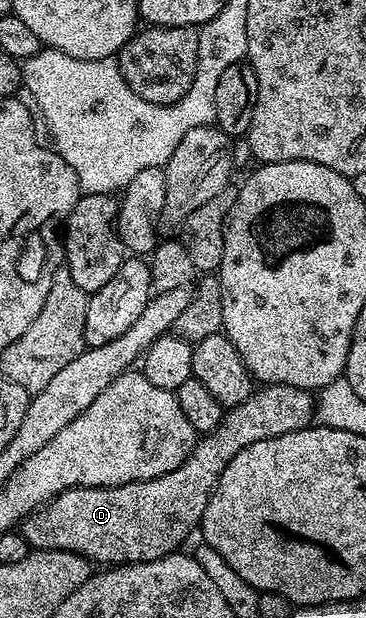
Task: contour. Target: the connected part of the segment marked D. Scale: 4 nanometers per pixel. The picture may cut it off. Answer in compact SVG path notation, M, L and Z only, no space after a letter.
M268 384L252 391L245 402L226 409L221 422L213 431L200 435L195 442L195 449L169 474L161 474L152 480L138 480L128 484L118 484L115 488L70 488L47 501L36 512L30 512L22 521L21 531L32 549L45 552L75 552L89 562L99 566L118 566L120 564L144 564L150 560L159 560L170 556L180 547L179 543L200 527L205 506L211 493L219 484L225 466L241 450L261 442L265 438L277 438L281 434L296 432L312 427L317 416L317 400L306 388Z

